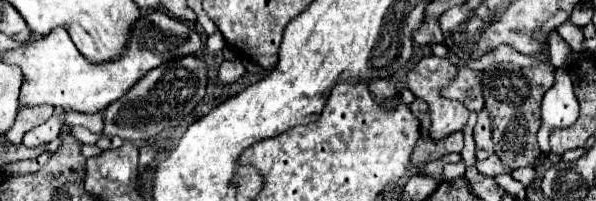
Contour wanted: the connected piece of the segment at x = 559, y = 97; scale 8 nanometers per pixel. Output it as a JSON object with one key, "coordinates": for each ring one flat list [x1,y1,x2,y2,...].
{"coordinates":[[563,69,555,71,555,83,543,97,541,113,543,113,543,125,539,129,539,148,543,155,549,155,551,153,551,147,549,147,551,129,567,127,579,115,579,103,573,95,569,73,563,73]]}

